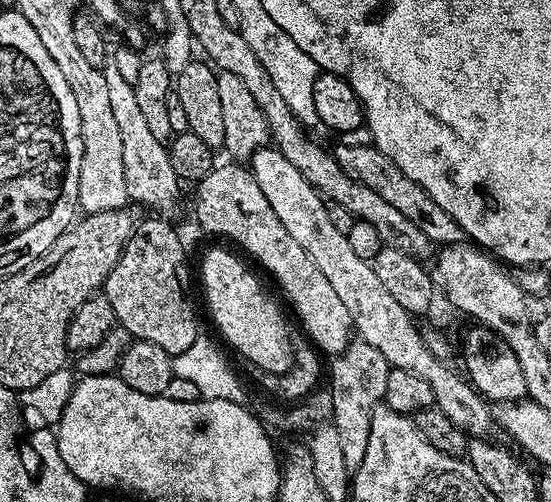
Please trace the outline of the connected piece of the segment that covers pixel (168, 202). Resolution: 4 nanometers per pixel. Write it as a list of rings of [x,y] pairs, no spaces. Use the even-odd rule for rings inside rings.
[[[112,53],[102,63],[101,68],[104,73],[104,81],[107,84],[114,120],[118,124],[119,133],[122,134],[123,175],[126,180],[129,200],[134,204],[141,203],[157,210],[154,212],[171,215],[177,205],[181,180],[171,166],[168,148],[152,136],[147,121],[144,120],[144,114],[136,103],[133,84],[120,76]]]

